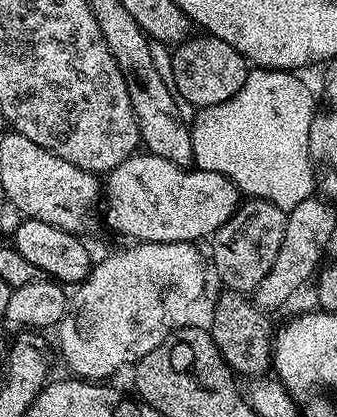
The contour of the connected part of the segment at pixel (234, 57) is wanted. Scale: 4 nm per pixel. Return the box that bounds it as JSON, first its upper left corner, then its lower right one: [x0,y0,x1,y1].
[172,32,250,108]

